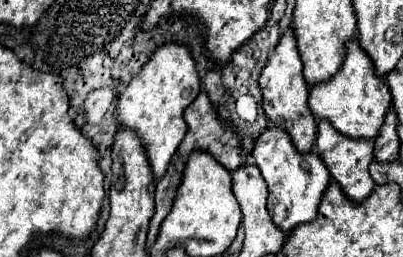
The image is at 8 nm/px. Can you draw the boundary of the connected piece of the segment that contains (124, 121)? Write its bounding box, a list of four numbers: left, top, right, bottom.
[114,43,200,183]

